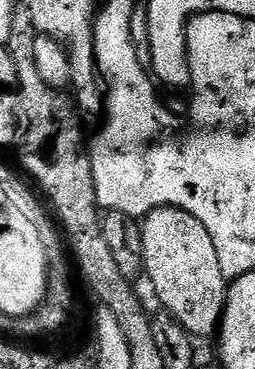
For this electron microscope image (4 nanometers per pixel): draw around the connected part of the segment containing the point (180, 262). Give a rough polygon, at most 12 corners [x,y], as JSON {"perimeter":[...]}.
{"perimeter":[[142,219],[146,281],[196,339],[216,333],[229,279],[205,224]]}

